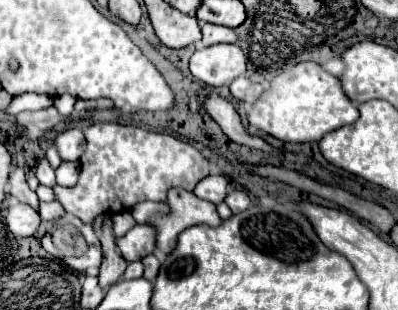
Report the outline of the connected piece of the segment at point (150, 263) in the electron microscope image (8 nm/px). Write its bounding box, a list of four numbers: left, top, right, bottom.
[142,255,160,281]

